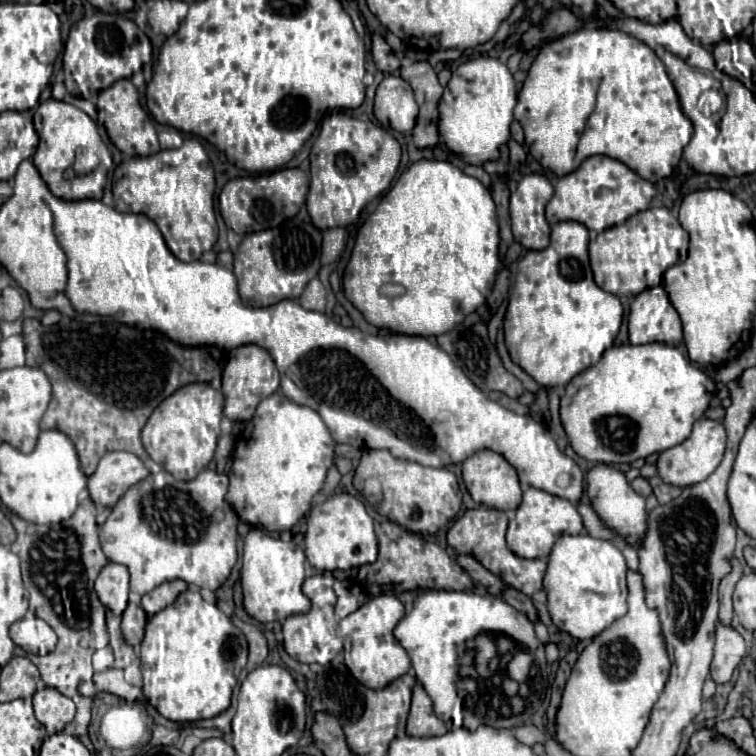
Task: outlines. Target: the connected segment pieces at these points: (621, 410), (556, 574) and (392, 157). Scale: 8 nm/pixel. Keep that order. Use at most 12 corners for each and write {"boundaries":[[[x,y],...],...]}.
{"boundaries":[[[666,343],[606,349],[566,385],[572,449],[682,443],[714,381]],[[562,535],[544,575],[552,623],[592,639],[626,613],[612,541]],[[328,115],[310,151],[318,229],[348,225],[384,193],[400,143]]]}

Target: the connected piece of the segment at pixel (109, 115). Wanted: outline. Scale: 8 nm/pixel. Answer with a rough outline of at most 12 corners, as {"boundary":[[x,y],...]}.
{"boundary":[[130,79],[100,91],[104,126],[124,155],[160,151]]}

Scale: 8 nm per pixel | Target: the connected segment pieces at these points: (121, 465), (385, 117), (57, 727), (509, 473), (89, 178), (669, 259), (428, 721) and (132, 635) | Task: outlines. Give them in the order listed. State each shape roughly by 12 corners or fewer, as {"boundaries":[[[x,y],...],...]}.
{"boundaries":[[[112,451],[88,477],[98,507],[112,507],[148,465],[134,453]],[[386,75],[374,115],[394,131],[412,131],[418,115],[412,87]],[[46,687],[34,693],[36,719],[48,735],[74,719],[72,699]],[[484,449],[462,463],[476,503],[508,511],[522,501],[514,467]],[[48,99],[32,157],[60,199],[102,199],[113,159],[84,111]],[[650,207],[590,241],[600,289],[660,285],[687,258],[676,214]],[[420,683],[412,689],[406,733],[414,737],[444,735],[444,721],[434,715]],[[138,603],[122,613],[122,633],[130,645],[144,637],[146,613]]]}

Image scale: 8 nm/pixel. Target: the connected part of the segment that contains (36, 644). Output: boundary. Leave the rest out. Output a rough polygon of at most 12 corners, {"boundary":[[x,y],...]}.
{"boundary":[[34,615],[16,621],[18,647],[46,655],[56,647],[52,627]]}

